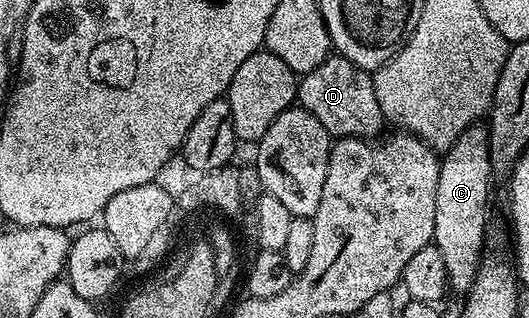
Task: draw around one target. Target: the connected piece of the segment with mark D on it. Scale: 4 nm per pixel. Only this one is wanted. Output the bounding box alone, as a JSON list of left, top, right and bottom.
[298,53,386,140]

